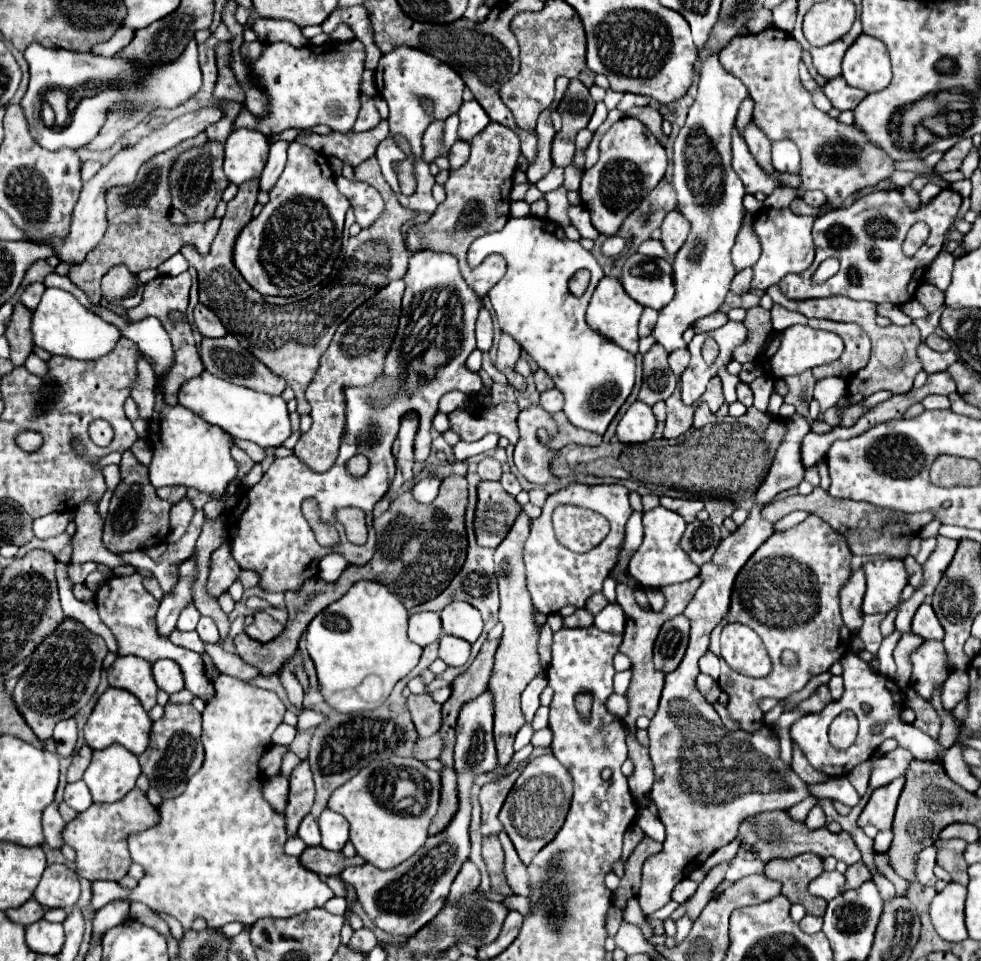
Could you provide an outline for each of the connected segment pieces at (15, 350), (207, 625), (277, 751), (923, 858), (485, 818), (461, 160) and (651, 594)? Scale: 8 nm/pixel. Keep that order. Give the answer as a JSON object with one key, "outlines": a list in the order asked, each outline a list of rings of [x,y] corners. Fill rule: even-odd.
{"outlines":[[[[16,304],[8,332],[6,332],[8,342],[10,342],[10,350],[12,350],[10,360],[14,366],[24,366],[26,358],[34,350],[30,320],[32,320],[32,312],[28,308],[24,308],[24,304]]],[[[208,616],[200,618],[200,622],[196,626],[196,632],[198,632],[200,640],[206,642],[206,644],[216,644],[218,642],[218,628],[216,628],[214,620],[208,618]]],[[[272,746],[268,752],[264,752],[262,760],[260,760],[260,770],[266,776],[276,776],[280,772],[280,762],[282,756],[288,752],[288,748],[280,748],[280,746]]],[[[928,846],[922,852],[916,854],[916,866],[914,866],[914,876],[920,884],[924,886],[934,886],[936,884],[936,876],[934,876],[934,864],[936,864],[936,854],[938,848],[936,846]]],[[[520,770],[502,778],[500,782],[490,782],[490,784],[482,786],[480,806],[482,806],[482,834],[484,836],[492,836],[492,834],[498,834],[502,830],[502,824],[498,820],[498,812],[508,796],[508,792],[516,784],[518,774],[520,774]]],[[[458,140],[452,148],[450,148],[450,154],[448,154],[448,160],[450,160],[450,170],[458,170],[460,166],[466,164],[470,156],[470,142],[464,142],[464,140]]],[[[644,588],[644,592],[646,592],[648,600],[650,600],[650,608],[652,608],[654,612],[660,612],[662,606],[664,606],[664,596],[662,596],[662,592],[656,590],[656,588]]]]}

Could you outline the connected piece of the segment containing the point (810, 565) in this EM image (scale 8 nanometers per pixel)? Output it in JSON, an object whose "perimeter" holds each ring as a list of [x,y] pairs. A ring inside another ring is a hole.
{"perimeter":[[[808,516],[794,528],[774,532],[740,570],[732,592],[730,614],[714,628],[712,638],[720,638],[722,628],[730,622],[746,624],[762,638],[772,658],[772,672],[766,678],[742,676],[722,660],[718,684],[730,696],[726,708],[742,730],[762,728],[764,714],[758,708],[762,698],[788,698],[792,692],[802,690],[812,676],[828,672],[830,666],[848,652],[852,632],[844,628],[838,592],[844,580],[848,580],[850,558],[852,552],[846,538],[822,518]],[[784,650],[796,654],[798,666],[790,668],[780,662]]]}

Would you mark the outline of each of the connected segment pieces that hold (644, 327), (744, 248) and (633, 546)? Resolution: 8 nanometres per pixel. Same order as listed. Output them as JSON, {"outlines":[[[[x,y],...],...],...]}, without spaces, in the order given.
{"outlines":[[[[644,308],[642,318],[640,318],[640,330],[638,330],[640,336],[650,336],[656,320],[658,320],[658,312],[656,310],[650,310],[650,308]]],[[[746,214],[744,228],[738,232],[736,244],[732,248],[732,266],[736,272],[752,268],[760,258],[760,242],[752,236],[752,214]]],[[[634,512],[626,524],[626,542],[622,546],[620,558],[616,568],[610,572],[610,576],[616,576],[618,572],[622,572],[628,566],[630,556],[638,550],[638,546],[642,544],[642,512]]]]}

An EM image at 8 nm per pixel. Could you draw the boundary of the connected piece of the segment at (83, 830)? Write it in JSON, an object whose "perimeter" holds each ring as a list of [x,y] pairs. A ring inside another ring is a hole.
{"perimeter":[[[138,788],[128,792],[118,802],[112,804],[92,804],[86,812],[80,812],[76,820],[66,824],[64,830],[64,842],[72,846],[78,854],[76,858],[76,874],[86,880],[122,880],[128,874],[128,868],[132,866],[132,858],[128,852],[128,836],[138,834],[146,828],[158,826],[160,814],[158,810],[148,802],[146,794],[142,794]]]}

